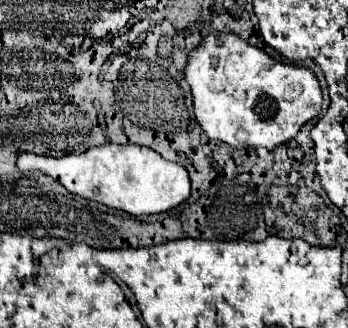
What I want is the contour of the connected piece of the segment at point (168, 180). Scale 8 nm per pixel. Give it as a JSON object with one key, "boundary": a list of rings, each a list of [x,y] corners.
{"boundary":[[[101,145],[91,147],[79,155],[65,155],[61,159],[21,153],[17,159],[19,171],[43,171],[59,181],[69,193],[105,203],[107,207],[127,211],[131,215],[163,213],[183,203],[191,193],[189,173],[183,165],[163,159],[157,151],[141,145]]]}

